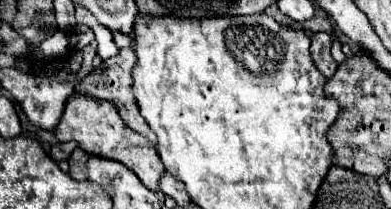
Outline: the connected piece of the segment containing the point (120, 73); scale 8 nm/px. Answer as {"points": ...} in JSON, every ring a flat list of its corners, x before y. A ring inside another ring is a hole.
{"points":[[122,49,120,55,116,57,110,57,106,59,98,69,94,69,88,77,84,77,78,85,76,85,76,93,82,93,82,95,90,95,90,97,96,97,96,99,106,99,106,101,112,101,118,111,120,111,120,117,124,119,124,123,134,129,136,133,144,135,146,139,150,139,152,143,156,143,156,135,150,131,148,123,144,121,144,117,140,115,140,109,136,105,136,97,132,93,132,69,136,65,136,53,134,49]]}

